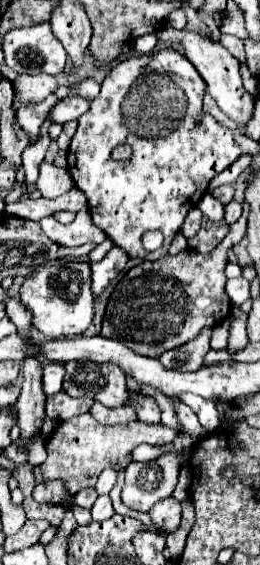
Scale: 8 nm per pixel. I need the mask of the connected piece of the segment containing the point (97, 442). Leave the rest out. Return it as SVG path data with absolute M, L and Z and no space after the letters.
M83 414L83 416L75 416L71 420L63 420L57 424L57 430L45 442L47 460L39 468L41 468L45 482L61 480L69 494L77 494L83 488L95 486L95 482L105 466L117 464L120 467L117 482L109 493L114 510L123 516L139 518L141 515L139 511L131 510L121 502L125 468L132 461L131 450L143 442L147 442L151 446L163 446L163 444L169 444L175 436L177 436L177 432L163 424L145 424L145 422L135 420L125 426L105 426L105 424L99 424L91 414Z

